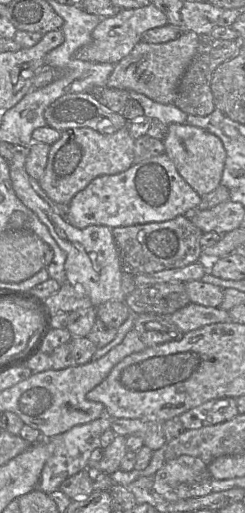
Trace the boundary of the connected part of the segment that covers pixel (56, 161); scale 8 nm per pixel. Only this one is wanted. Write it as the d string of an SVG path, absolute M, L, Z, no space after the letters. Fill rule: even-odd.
M128 126L108 135L88 127L64 130L59 140L50 145L47 165L38 183L55 204L69 205L72 198L93 179L103 175L118 174L129 169L134 164L134 142L135 140L129 134Z

